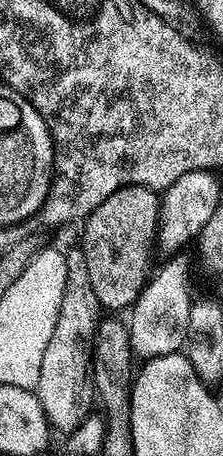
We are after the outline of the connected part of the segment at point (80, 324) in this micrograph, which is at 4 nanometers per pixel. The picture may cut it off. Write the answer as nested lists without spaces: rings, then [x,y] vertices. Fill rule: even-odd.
[[[83,248],[67,250],[66,287],[62,297],[58,323],[54,335],[46,347],[42,359],[42,371],[34,390],[42,403],[42,411],[48,416],[49,426],[62,435],[69,435],[89,415],[94,405],[92,383],[92,347],[96,329],[102,320],[98,295],[94,295],[94,283],[90,283],[90,267],[86,263]]]

